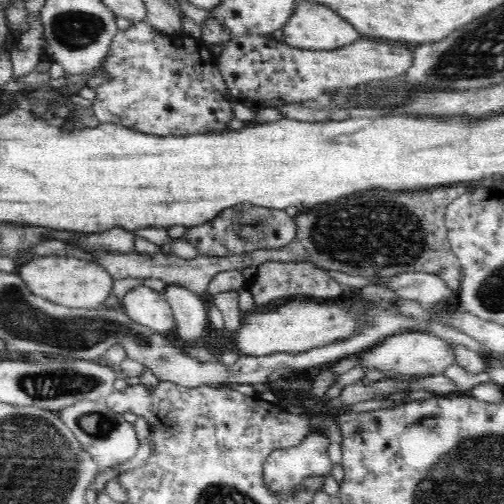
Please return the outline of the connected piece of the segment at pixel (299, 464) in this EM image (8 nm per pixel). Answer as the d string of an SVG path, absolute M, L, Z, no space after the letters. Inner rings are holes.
M320 427L311 428L302 443L292 448L278 448L272 451L264 464L264 482L268 489L274 492L296 492L301 488L300 483L308 476L332 476L334 462L329 457L328 448L331 445L331 437L327 436Z

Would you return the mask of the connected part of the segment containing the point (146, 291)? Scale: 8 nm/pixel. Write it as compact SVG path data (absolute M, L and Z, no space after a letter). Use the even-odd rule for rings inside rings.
M140 285L129 290L123 297L121 307L137 324L156 332L175 330L174 311L165 293Z

